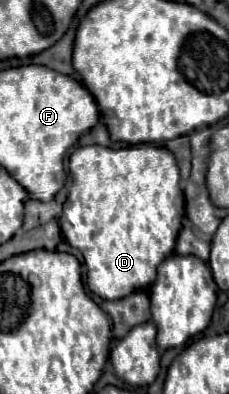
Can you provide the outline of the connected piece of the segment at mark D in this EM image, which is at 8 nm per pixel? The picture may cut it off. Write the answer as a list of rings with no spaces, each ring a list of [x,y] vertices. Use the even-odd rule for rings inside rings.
[[[97,144],[95,146],[81,146],[69,158],[69,172],[71,172],[71,188],[69,188],[69,196],[67,196],[65,206],[63,206],[63,218],[59,218],[58,222],[63,238],[73,248],[77,248],[83,254],[83,258],[85,258],[89,290],[93,294],[105,298],[105,300],[119,300],[119,298],[125,298],[127,294],[131,294],[135,290],[147,290],[151,286],[151,282],[155,280],[155,270],[157,270],[159,262],[163,258],[167,258],[169,254],[173,254],[175,238],[177,238],[179,228],[181,228],[179,218],[183,216],[183,206],[181,206],[183,204],[183,192],[179,188],[179,168],[177,168],[175,156],[167,148],[155,146],[155,144],[139,144],[139,146],[119,148],[119,150],[113,150],[113,148],[107,148],[107,146],[97,146]]]

